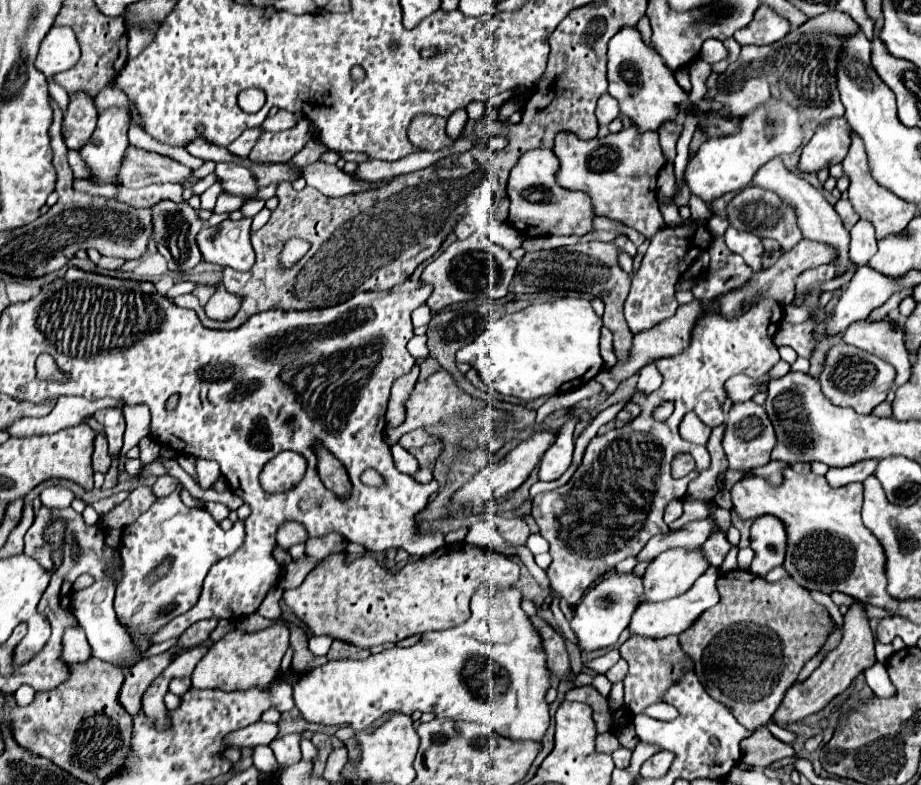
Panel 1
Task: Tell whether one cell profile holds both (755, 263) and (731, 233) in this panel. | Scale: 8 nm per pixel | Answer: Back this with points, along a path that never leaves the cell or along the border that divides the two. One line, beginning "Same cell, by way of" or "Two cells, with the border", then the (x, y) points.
Same cell, by way of (754, 261), (750, 245)

